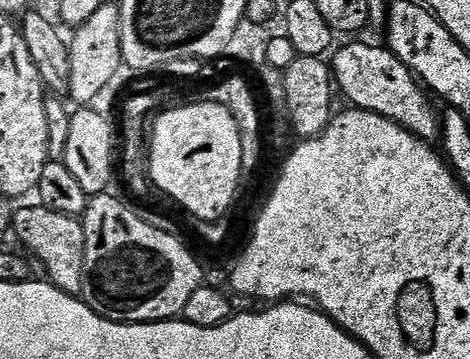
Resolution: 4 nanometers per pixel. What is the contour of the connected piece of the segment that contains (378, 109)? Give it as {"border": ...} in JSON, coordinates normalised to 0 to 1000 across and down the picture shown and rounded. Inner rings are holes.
{"border":[[[774,109],[743,111],[749,114],[743,125],[728,128],[723,139],[717,134],[704,150],[702,189],[721,267],[726,259],[743,281],[743,295],[777,304],[781,315],[813,320],[847,343],[864,365],[879,370],[891,393],[926,396],[938,379],[940,326],[932,304],[928,315],[919,295],[921,273],[906,256],[904,240],[832,136],[815,123],[781,125],[766,111]]]}

